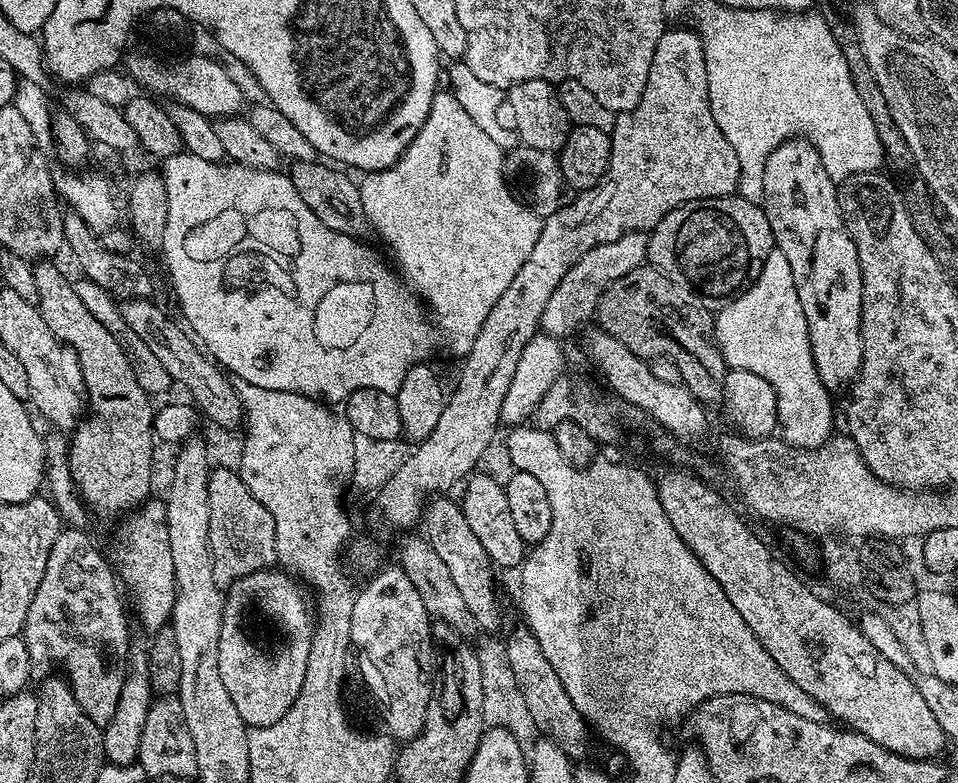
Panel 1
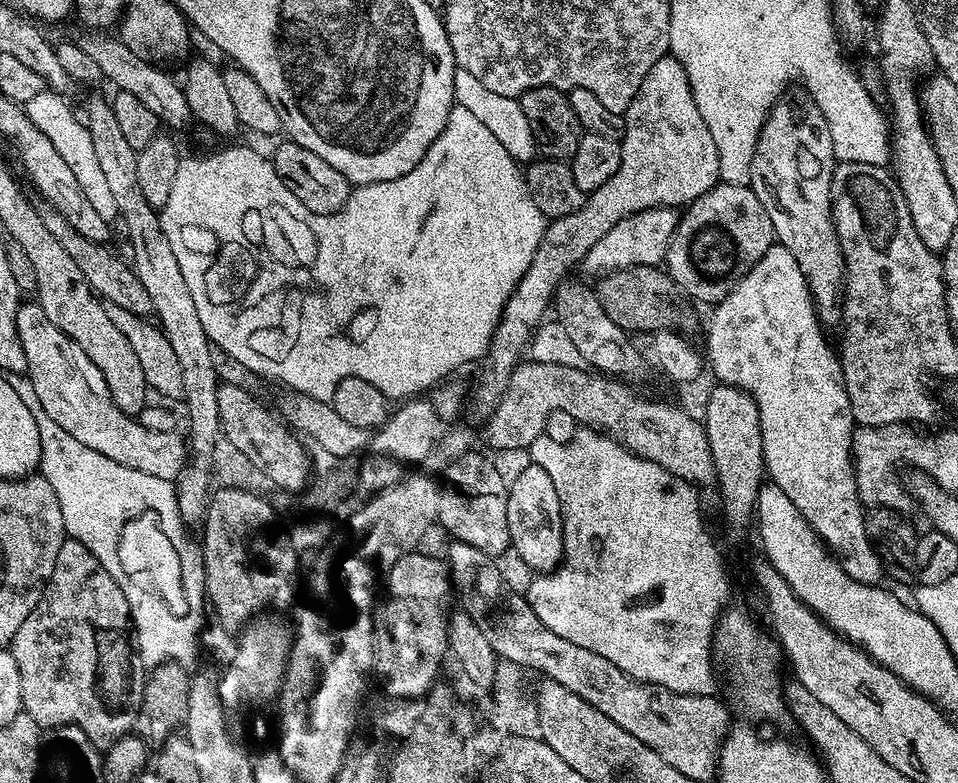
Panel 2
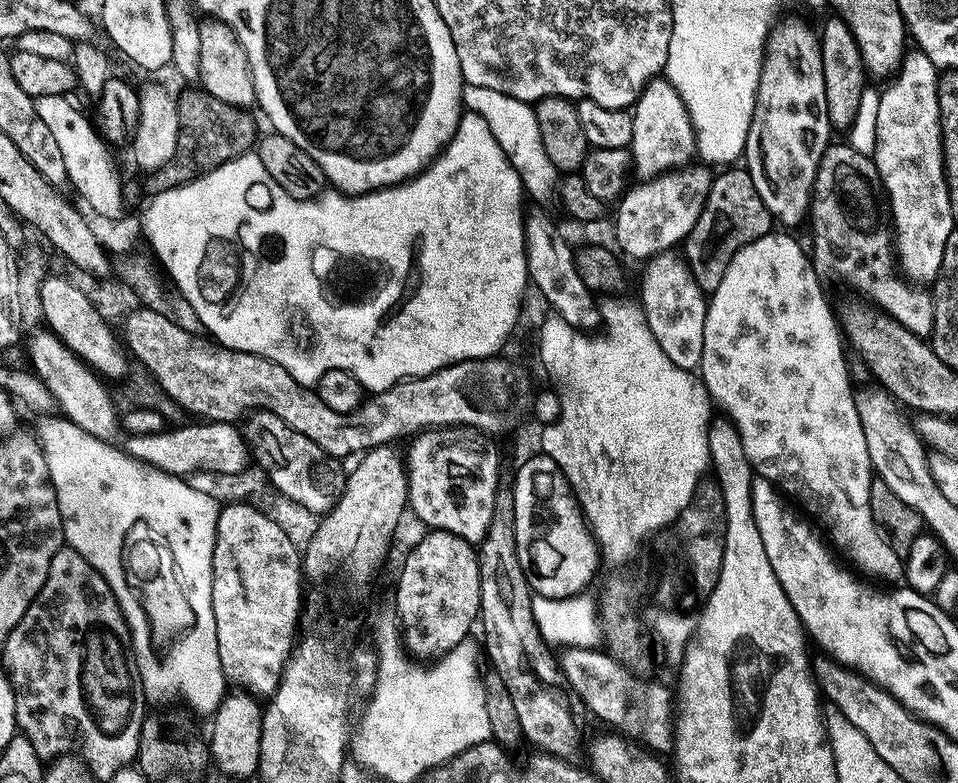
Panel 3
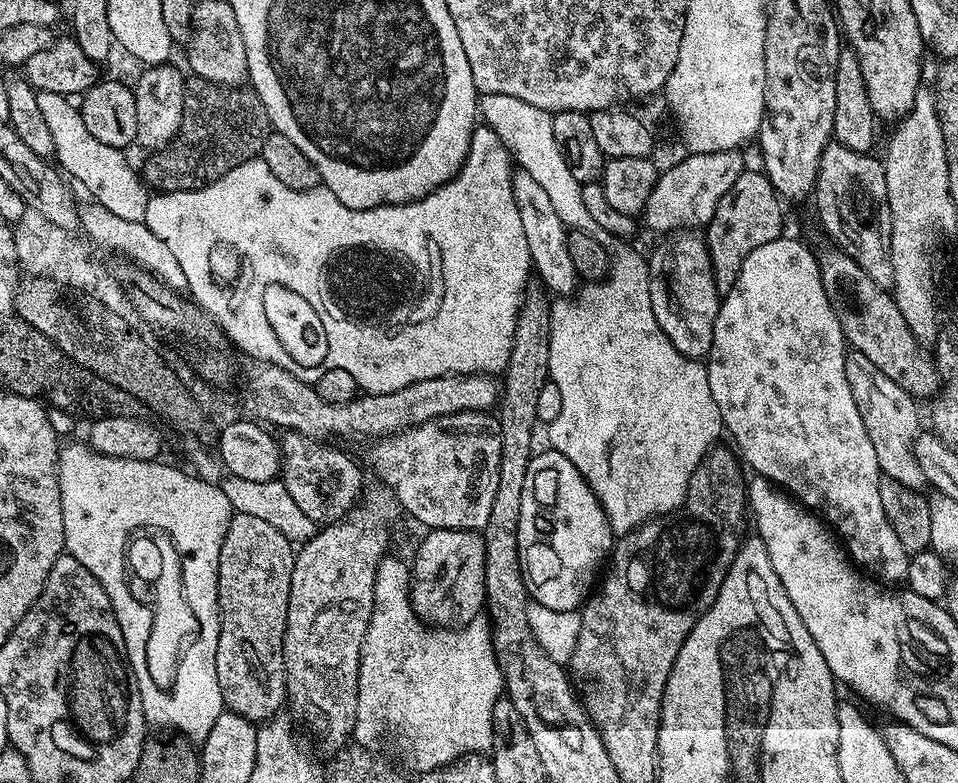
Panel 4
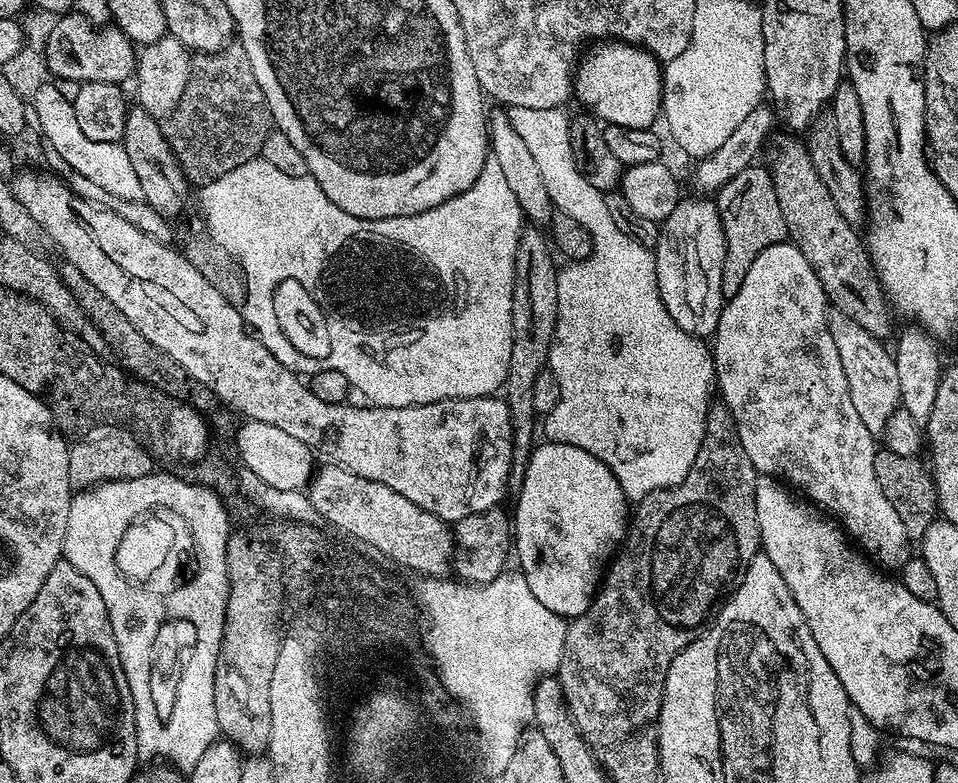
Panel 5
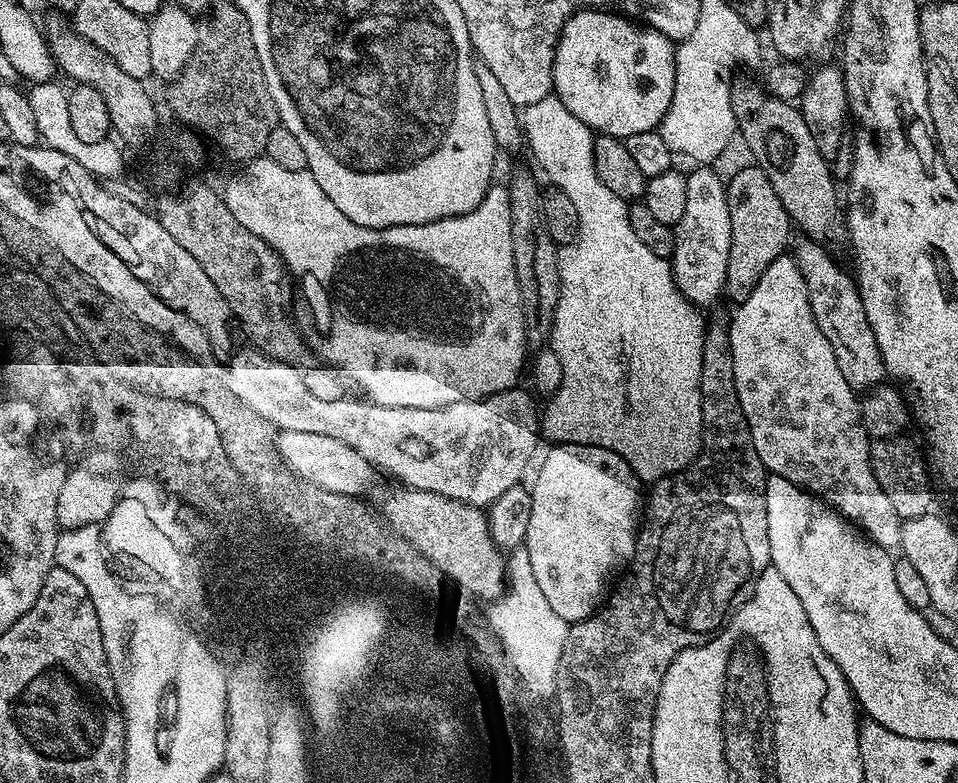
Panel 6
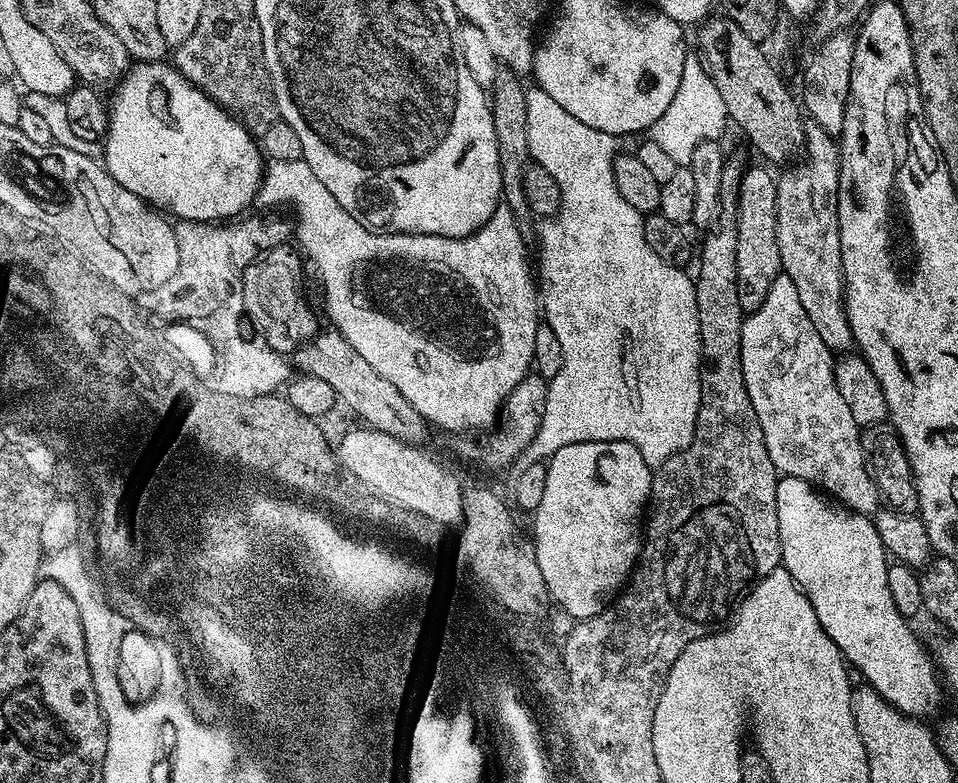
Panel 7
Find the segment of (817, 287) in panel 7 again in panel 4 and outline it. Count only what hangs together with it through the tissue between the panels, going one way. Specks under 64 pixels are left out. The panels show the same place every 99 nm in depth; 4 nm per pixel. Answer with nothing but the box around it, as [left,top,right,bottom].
[846,350,926,489]

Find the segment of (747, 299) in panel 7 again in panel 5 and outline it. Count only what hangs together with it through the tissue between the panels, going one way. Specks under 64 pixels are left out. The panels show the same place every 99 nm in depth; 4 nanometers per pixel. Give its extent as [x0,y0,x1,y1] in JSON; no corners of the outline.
[714,166,788,297]

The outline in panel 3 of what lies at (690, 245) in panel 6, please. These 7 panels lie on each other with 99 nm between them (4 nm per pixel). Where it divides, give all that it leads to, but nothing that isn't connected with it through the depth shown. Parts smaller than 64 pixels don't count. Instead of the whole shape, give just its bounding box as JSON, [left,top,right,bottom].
[640,253,708,372]

